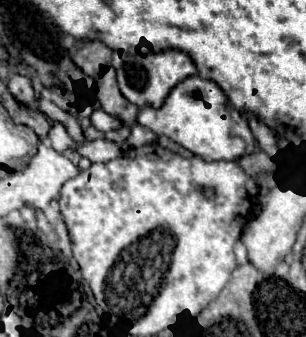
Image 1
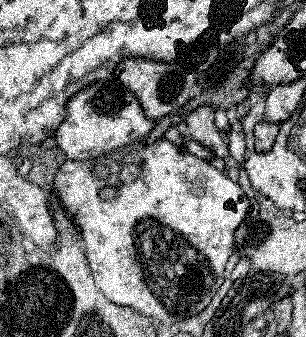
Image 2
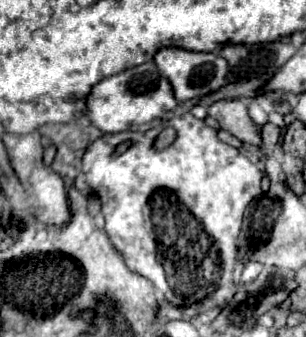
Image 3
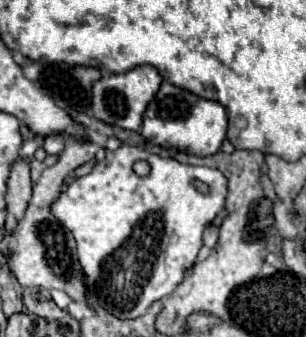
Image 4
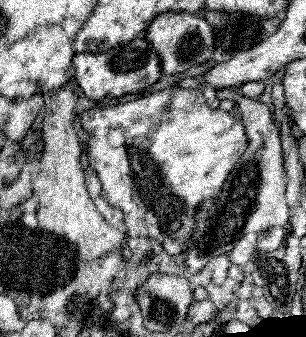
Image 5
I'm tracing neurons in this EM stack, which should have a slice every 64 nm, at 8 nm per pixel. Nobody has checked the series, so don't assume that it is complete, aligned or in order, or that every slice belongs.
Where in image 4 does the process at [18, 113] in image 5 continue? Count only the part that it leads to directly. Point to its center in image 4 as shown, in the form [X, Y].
[289, 179]

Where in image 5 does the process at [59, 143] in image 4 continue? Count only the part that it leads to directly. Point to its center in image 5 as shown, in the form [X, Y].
[252, 89]

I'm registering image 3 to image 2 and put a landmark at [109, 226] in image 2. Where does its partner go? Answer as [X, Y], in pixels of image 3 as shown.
[128, 198]

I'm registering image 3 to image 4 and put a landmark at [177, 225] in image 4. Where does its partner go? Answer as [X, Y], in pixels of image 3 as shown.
[132, 190]

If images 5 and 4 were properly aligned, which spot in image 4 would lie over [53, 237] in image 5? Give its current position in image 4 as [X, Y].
[250, 283]

